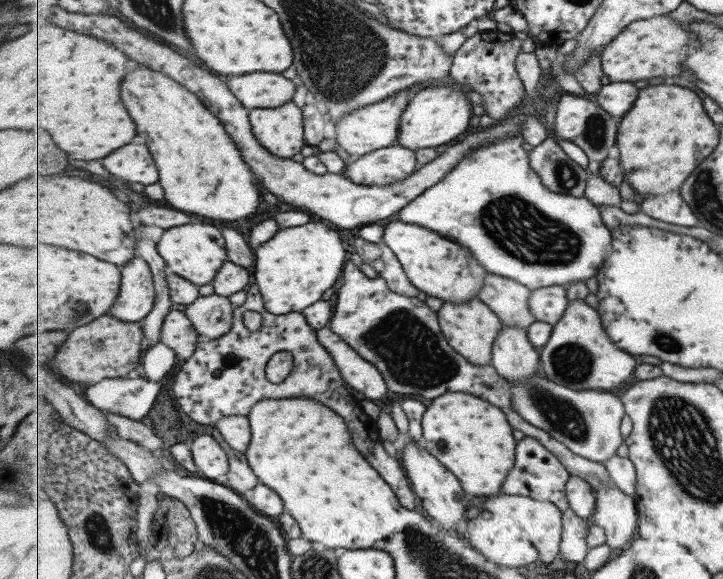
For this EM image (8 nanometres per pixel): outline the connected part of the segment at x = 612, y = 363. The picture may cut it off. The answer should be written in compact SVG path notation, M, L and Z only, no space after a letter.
M575 299L569 303L563 318L554 325L549 342L543 347L541 353L541 368L549 379L571 387L573 390L613 390L619 388L623 382L627 382L637 368L637 356L631 356L629 352L621 350L612 340L605 327L602 326L602 318L599 311L585 303L583 299Z

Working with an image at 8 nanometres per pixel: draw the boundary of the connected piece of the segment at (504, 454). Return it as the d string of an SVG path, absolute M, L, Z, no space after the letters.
M445 394L433 400L424 416L425 447L463 482L467 494L489 497L502 492L507 475L514 468L518 442L501 408L474 394Z

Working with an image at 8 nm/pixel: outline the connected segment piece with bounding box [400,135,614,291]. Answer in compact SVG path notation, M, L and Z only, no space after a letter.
M522 135L491 142L471 155L465 155L465 159L441 182L405 206L400 212L400 219L438 232L469 248L489 273L512 278L533 291L546 286L567 286L596 277L614 242L612 230L603 224L601 212L590 198L566 195L546 188L530 163L530 148Z

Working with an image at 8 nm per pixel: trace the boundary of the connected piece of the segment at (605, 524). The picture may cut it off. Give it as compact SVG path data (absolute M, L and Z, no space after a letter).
M603 485L596 493L597 502L591 522L606 530L607 543L615 554L630 547L637 538L637 501L617 485Z

